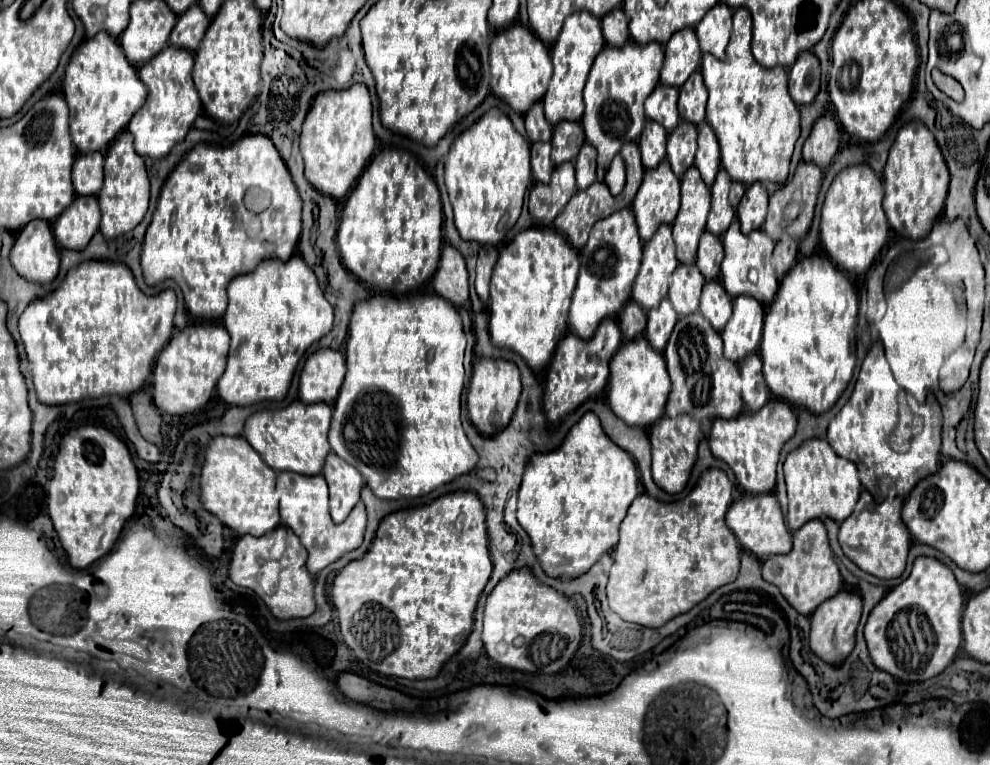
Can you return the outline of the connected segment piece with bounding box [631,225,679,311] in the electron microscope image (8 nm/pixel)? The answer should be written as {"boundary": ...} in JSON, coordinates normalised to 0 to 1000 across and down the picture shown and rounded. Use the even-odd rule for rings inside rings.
{"boundary":[[[670,294],[649,320],[649,339],[639,370],[637,388],[654,407],[664,401],[664,396],[674,388],[676,365],[680,362],[684,346],[686,341],[682,336],[678,294]]]}

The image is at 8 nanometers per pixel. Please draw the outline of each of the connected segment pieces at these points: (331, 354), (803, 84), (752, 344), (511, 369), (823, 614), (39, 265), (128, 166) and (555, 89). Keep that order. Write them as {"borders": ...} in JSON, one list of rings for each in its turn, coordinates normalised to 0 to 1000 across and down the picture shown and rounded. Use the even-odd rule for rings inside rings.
{"borders":[[[[324,456],[316,461],[306,485],[302,501],[302,519],[312,527],[336,527],[348,493],[348,467],[342,459]]],[[[809,67],[797,90],[797,122],[805,137],[815,137],[827,119],[827,77]]],[[[746,386],[740,391],[740,412],[728,433],[732,448],[732,467],[738,472],[748,472],[753,464],[767,456],[767,443],[771,433],[771,399],[759,386]]],[[[484,469],[478,475],[478,493],[472,514],[472,535],[474,548],[488,569],[500,569],[504,566],[518,545],[522,522],[526,514],[526,495],[524,482],[520,475],[508,472],[508,469]]],[[[849,770],[845,778],[837,780],[833,788],[829,788],[821,801],[819,801],[819,848],[831,859],[837,867],[847,869],[849,864],[854,864],[854,859],[860,854],[862,843],[864,843],[864,825],[870,809],[870,799],[872,799],[872,783],[868,775],[864,773],[856,773]]],[[[33,286],[33,292],[17,302],[9,339],[15,354],[27,367],[41,373],[54,367],[60,354],[60,323],[54,312],[52,292]]],[[[122,171],[108,195],[106,239],[100,250],[100,271],[104,278],[102,305],[106,307],[106,312],[114,312],[132,302],[144,286],[151,271],[151,231],[146,224],[144,205],[134,197],[134,179],[130,176],[130,171]]],[[[581,14],[571,25],[571,35],[567,46],[563,48],[563,56],[557,61],[559,75],[559,101],[555,108],[555,116],[548,127],[551,137],[551,153],[557,163],[563,163],[569,156],[585,158],[589,150],[589,114],[593,106],[593,95],[599,85],[599,77],[603,69],[611,61],[611,51],[607,43],[607,30],[603,22],[595,20],[595,14]]]]}

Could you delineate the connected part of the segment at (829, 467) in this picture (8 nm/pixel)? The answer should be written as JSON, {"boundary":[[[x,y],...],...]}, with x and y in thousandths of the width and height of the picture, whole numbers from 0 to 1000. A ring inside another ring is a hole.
{"boundary":[[[817,574],[807,587],[799,590],[791,608],[793,616],[793,631],[795,631],[795,647],[797,647],[797,668],[795,668],[795,684],[797,692],[803,694],[817,678],[831,678],[839,676],[843,681],[852,681],[860,673],[868,644],[872,642],[872,634],[866,621],[866,608],[858,605],[858,600],[845,597],[841,584],[837,584],[837,576],[833,574]]]}

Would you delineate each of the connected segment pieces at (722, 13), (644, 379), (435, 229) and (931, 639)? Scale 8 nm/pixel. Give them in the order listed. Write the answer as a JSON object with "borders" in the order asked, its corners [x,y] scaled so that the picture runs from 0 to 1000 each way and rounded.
{"borders":[[[[726,1],[706,27],[702,41],[704,41],[710,69],[730,75],[732,61],[738,48],[738,38],[740,38],[738,35],[738,17],[740,17],[740,12],[732,1]]],[[[652,441],[637,443],[635,448],[627,451],[623,464],[619,464],[615,480],[617,490],[615,490],[613,524],[619,540],[633,556],[645,556],[645,558],[660,556],[670,542],[670,532],[678,506],[670,464],[666,459],[660,459],[660,454],[656,454],[656,446]]],[[[387,195],[383,203],[377,205],[377,210],[373,213],[373,218],[367,224],[367,229],[363,231],[359,247],[355,250],[355,255],[353,255],[353,260],[348,265],[346,284],[342,289],[342,302],[340,302],[340,323],[342,323],[342,331],[344,331],[346,346],[353,349],[353,354],[359,357],[365,367],[369,367],[369,370],[373,370],[377,375],[383,375],[383,378],[387,378],[391,383],[409,383],[409,380],[419,378],[427,367],[431,367],[441,354],[443,333],[445,333],[445,320],[447,320],[445,299],[447,299],[447,271],[445,271],[445,258],[443,258],[443,247],[441,247],[439,234],[425,218],[423,210],[421,210],[421,218],[419,218],[417,216],[417,205],[413,205],[411,197],[405,197],[405,195]]],[[[926,728],[918,754],[902,767],[880,799],[874,814],[874,838],[884,872],[900,880],[910,893],[926,893],[951,880],[967,856],[971,846],[971,804],[973,804],[973,773],[959,741],[942,728]]]]}

